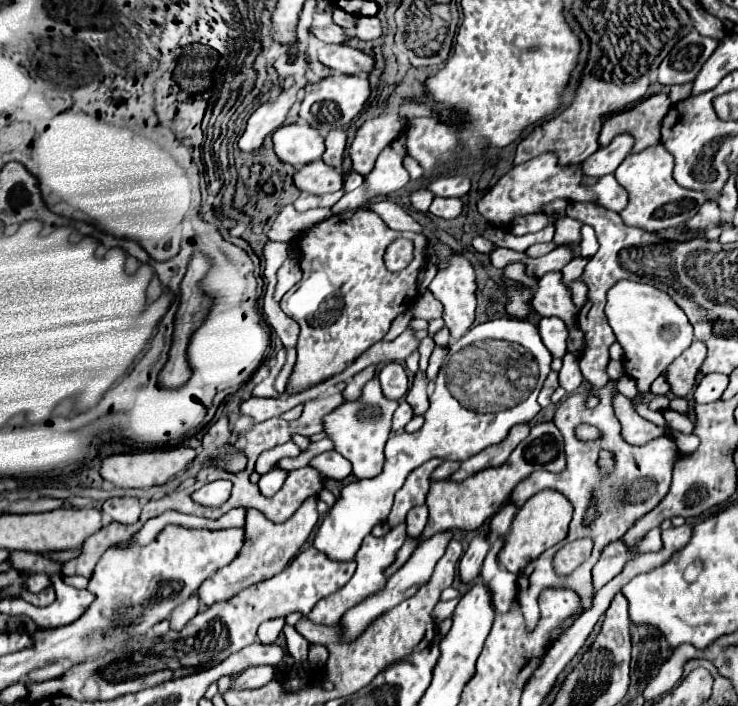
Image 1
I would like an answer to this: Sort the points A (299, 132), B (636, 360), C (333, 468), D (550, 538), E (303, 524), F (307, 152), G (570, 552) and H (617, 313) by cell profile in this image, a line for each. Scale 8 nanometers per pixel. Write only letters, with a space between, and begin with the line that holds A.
A F
B H
C
D
E
G

